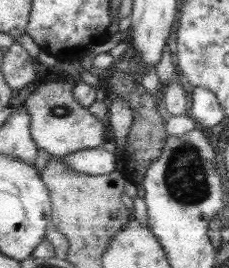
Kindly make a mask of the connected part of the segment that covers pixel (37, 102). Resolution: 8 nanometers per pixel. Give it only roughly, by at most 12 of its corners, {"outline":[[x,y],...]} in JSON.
{"outline":[[42,85],[25,100],[35,143],[66,156],[110,145],[109,127],[73,93]]}

